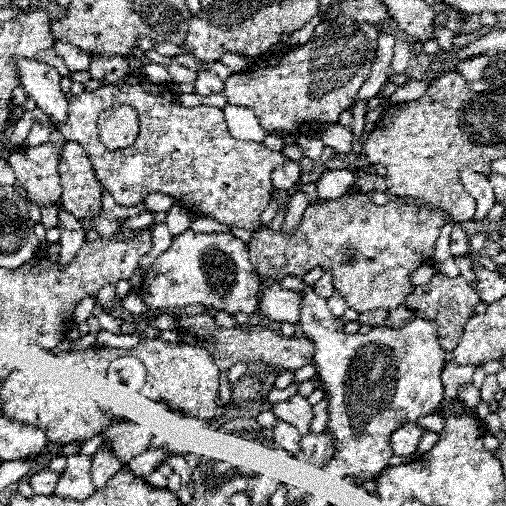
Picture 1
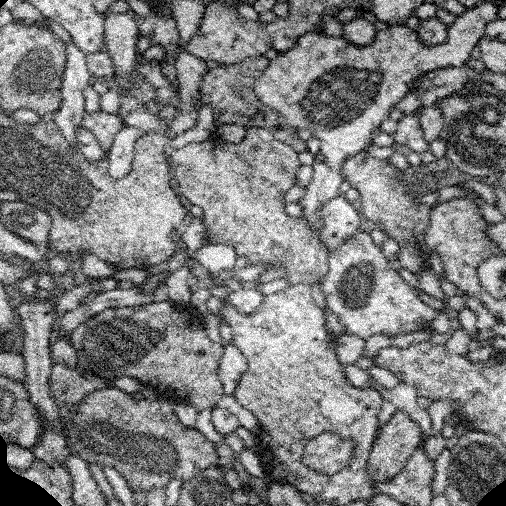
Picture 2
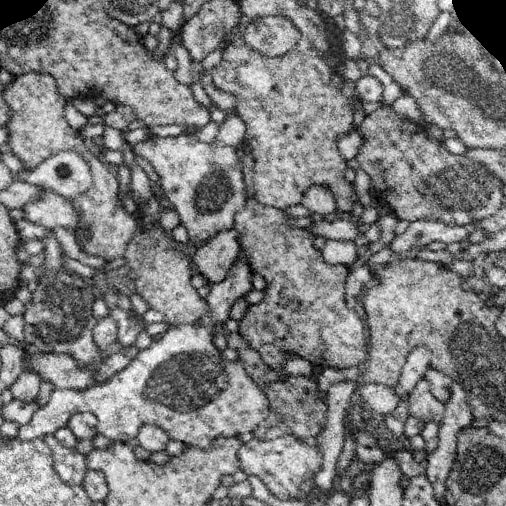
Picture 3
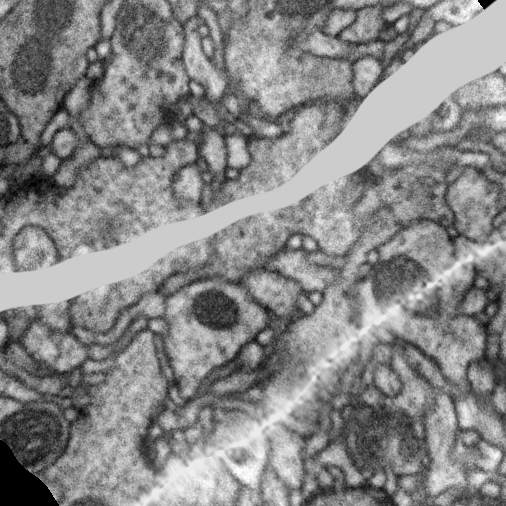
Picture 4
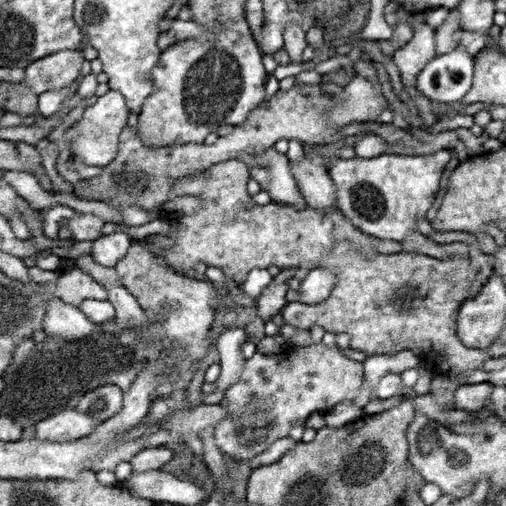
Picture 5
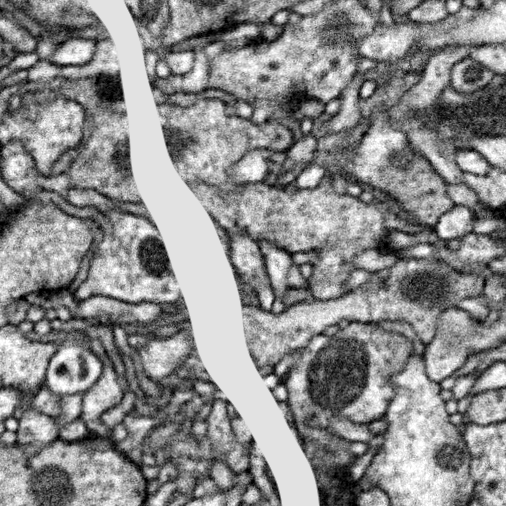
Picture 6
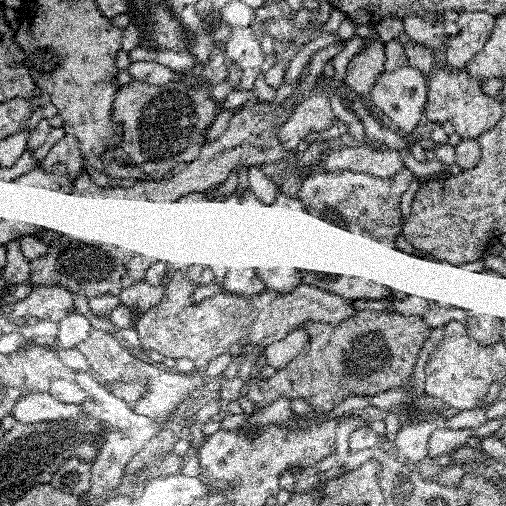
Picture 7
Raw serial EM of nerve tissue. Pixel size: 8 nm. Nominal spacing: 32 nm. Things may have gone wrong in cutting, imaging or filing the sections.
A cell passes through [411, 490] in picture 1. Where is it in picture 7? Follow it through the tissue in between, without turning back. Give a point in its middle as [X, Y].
[69, 46]

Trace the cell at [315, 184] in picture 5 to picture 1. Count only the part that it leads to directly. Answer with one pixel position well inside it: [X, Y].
[281, 306]

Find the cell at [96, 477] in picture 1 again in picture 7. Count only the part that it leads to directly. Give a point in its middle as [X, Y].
[395, 53]

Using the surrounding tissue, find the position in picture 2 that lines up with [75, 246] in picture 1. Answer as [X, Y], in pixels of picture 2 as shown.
[439, 403]

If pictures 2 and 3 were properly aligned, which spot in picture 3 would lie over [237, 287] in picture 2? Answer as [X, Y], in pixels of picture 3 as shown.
[328, 218]

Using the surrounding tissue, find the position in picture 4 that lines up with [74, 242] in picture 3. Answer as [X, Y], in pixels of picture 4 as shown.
[311, 437]

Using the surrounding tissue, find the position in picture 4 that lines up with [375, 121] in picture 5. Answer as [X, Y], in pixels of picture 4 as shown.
[262, 381]

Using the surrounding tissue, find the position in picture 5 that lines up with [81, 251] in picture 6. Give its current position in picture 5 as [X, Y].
[450, 197]

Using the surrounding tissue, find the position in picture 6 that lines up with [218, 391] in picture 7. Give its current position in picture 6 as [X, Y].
[316, 147]

